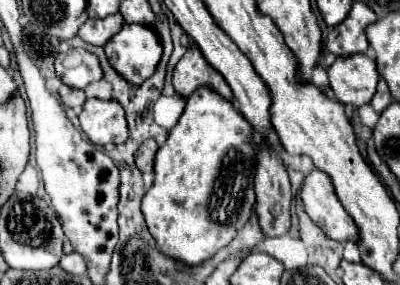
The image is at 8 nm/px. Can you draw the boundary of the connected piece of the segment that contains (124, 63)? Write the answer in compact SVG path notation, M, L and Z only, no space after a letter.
M124 25L124 29L104 47L110 65L132 85L144 83L162 57L162 45L148 25Z

